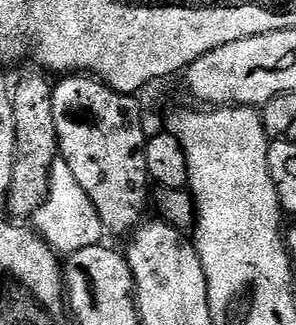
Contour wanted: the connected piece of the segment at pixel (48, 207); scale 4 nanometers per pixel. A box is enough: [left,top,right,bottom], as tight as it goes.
[30,162,106,258]

